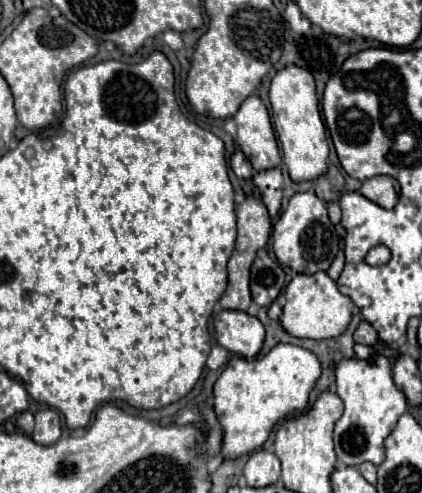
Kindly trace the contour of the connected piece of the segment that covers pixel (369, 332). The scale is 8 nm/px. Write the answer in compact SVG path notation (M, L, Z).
M362 321L356 329L356 337L354 337L356 343L362 343L362 345L376 345L378 343L378 333L372 325L368 325L366 321Z

